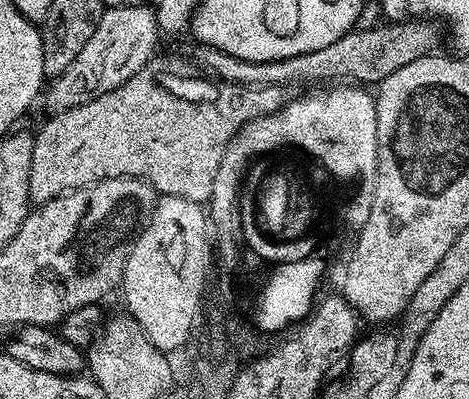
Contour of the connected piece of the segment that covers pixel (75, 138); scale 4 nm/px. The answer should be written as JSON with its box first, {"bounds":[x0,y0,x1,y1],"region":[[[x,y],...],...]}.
{"bounds":[29,55,285,203],"region":[[[156,55],[147,62],[133,79],[129,79],[121,87],[93,99],[89,103],[81,103],[81,107],[65,109],[54,114],[52,121],[47,121],[40,127],[39,133],[34,134],[35,143],[33,149],[33,167],[30,171],[29,195],[32,202],[42,203],[52,201],[54,197],[62,197],[65,193],[70,193],[73,189],[85,189],[89,185],[96,185],[98,181],[108,181],[118,177],[139,177],[142,181],[147,181],[155,189],[156,194],[164,197],[180,197],[186,201],[198,201],[200,203],[210,202],[213,195],[213,178],[217,176],[217,166],[221,163],[221,155],[225,155],[225,147],[235,138],[240,127],[246,121],[257,119],[261,115],[269,115],[277,111],[285,104],[284,86],[274,85],[273,87],[261,87],[260,85],[234,85],[231,81],[221,81],[212,79],[201,72],[200,66],[194,60],[183,57],[162,57]]]}

